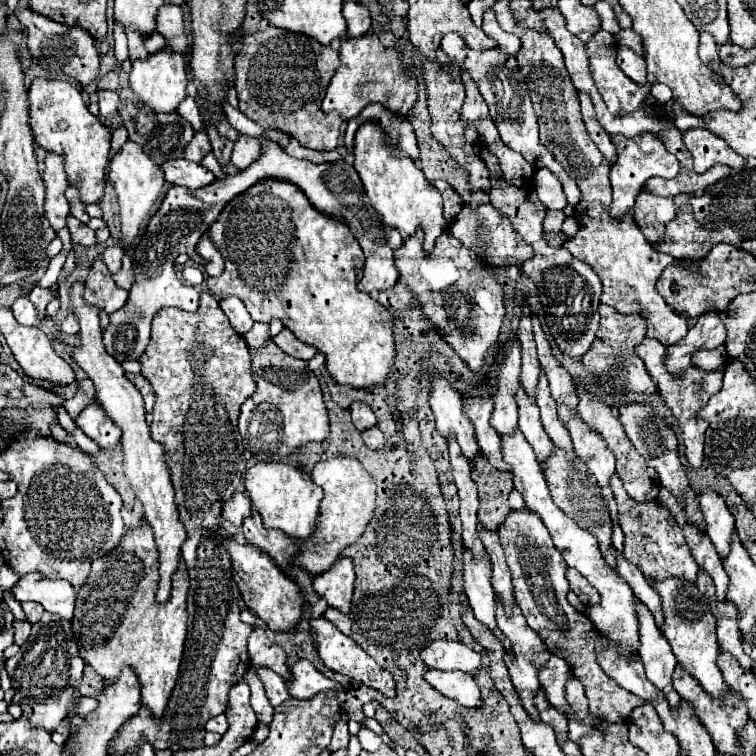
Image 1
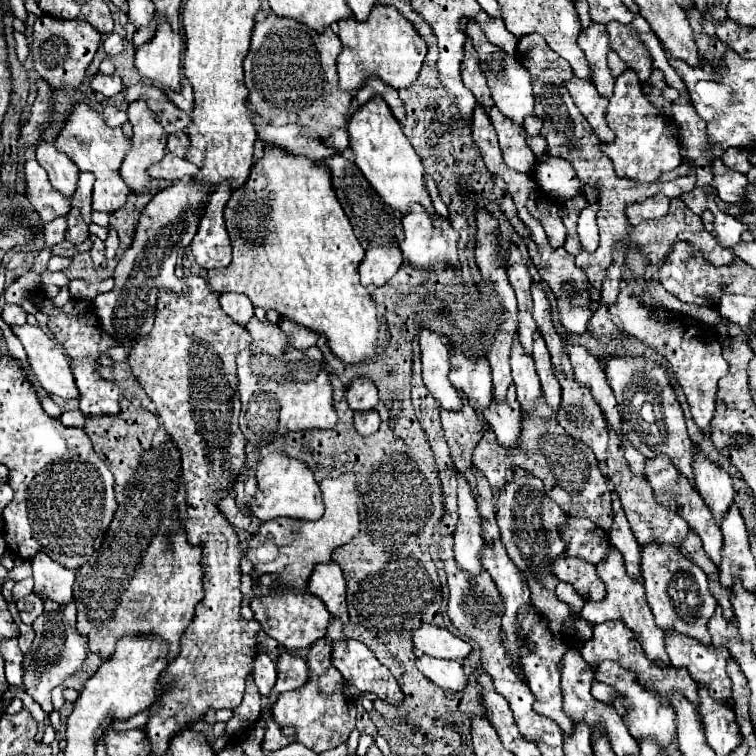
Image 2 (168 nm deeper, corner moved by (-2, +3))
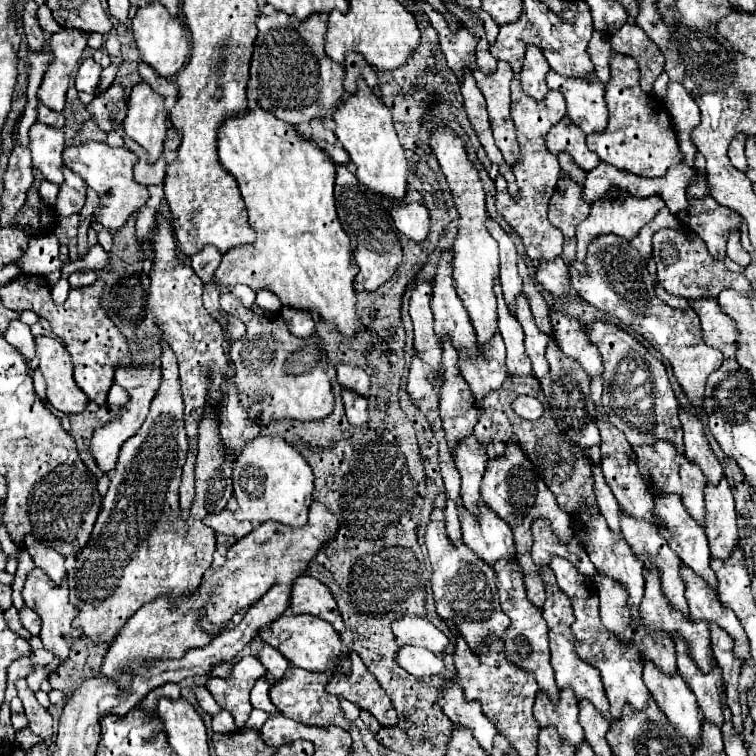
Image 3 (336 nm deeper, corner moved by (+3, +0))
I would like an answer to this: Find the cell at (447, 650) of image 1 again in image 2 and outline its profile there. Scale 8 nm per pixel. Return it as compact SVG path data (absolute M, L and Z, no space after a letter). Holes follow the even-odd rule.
M421 623L413 631L413 645L417 653L435 655L441 659L465 659L471 653L471 645L457 635L451 635L445 627L437 627L431 623Z

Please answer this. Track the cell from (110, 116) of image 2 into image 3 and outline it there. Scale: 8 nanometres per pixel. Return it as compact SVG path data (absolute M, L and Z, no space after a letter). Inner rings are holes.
M118 125L115 131L122 136L126 148L138 156L138 163L134 166L134 180L144 186L162 184L164 182L164 172L166 172L168 166L166 158L160 156L158 162L150 164L146 151L126 136L123 125Z

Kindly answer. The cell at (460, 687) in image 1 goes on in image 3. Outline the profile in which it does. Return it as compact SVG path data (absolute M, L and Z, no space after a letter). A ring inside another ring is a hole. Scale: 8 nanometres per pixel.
M404 646L398 650L398 664L412 676L424 678L424 676L436 676L446 672L446 664L442 656L432 654L426 648L416 646Z

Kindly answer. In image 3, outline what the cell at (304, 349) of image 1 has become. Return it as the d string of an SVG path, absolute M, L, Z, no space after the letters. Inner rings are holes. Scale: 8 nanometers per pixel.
M282 308L280 310L280 314L282 314L282 318L284 318L284 322L288 324L288 330L294 334L294 336L298 336L298 338L308 338L308 336L312 336L314 332L316 332L316 328L314 328L314 320L312 320L312 316L308 314L308 312L302 312L302 310L294 310L294 308Z

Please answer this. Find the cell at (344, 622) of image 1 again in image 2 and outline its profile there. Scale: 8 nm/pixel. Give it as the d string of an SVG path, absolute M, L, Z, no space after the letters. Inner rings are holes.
M335 617L331 619L327 633L331 635L321 639L321 643L313 645L307 655L307 669L309 669L307 683L295 691L281 693L277 697L277 703L273 705L273 719L281 727L291 727L291 725L297 727L297 735L295 735L297 741L309 745L309 749L315 753L329 751L341 745L343 741L347 741L349 733L355 729L355 717L357 717L355 699L353 699L355 691L353 687L349 689L349 685L345 685L343 677L331 665L333 641L343 639L343 625L339 623L339 619Z

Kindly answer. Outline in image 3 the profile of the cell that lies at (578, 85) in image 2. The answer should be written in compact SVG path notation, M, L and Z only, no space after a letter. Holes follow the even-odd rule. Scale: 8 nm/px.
M548 72L548 88L558 90L566 98L566 114L576 126L586 134L596 134L606 130L608 110L604 102L604 84L596 80L588 84L580 78L566 78L556 72Z

